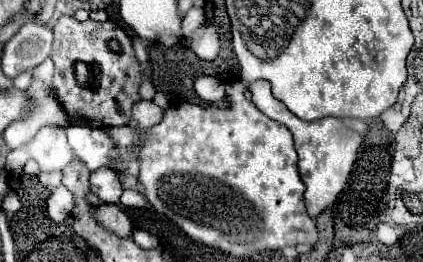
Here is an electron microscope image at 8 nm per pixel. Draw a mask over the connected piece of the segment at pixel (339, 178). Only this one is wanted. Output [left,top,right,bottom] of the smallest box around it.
[250,81,362,217]

